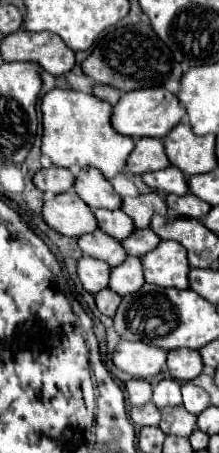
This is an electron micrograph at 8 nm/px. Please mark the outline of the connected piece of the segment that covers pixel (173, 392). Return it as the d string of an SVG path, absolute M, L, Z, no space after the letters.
M163 379L153 387L153 399L159 409L165 405L181 405L181 385L175 379Z

